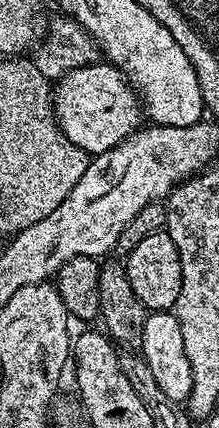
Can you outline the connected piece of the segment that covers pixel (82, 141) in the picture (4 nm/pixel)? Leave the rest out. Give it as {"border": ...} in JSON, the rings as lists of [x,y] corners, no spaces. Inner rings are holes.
{"border":[[[95,63],[68,71],[52,89],[54,117],[58,126],[87,155],[114,149],[144,125],[144,106],[125,73],[109,63]]]}

